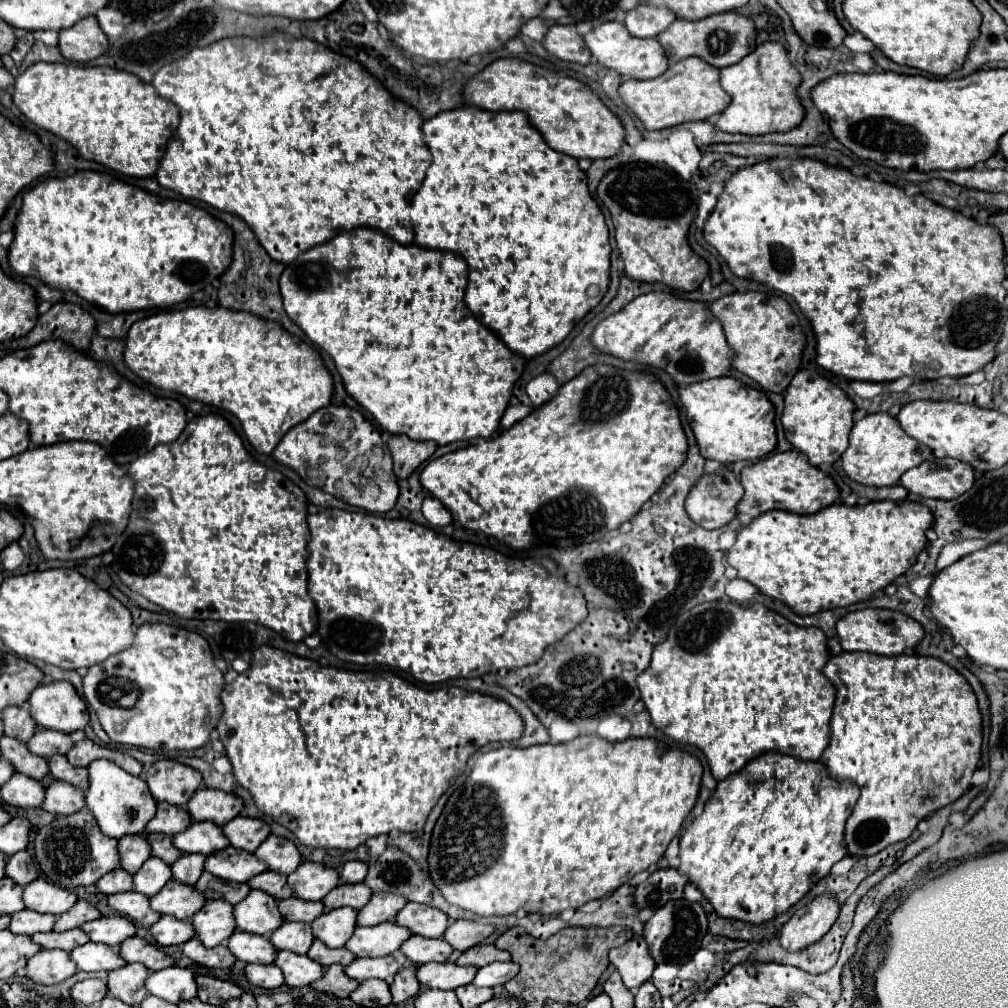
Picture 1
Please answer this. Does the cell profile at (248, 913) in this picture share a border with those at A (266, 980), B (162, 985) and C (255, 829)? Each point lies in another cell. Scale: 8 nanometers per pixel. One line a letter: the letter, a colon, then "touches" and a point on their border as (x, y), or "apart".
A: apart
B: apart
C: apart

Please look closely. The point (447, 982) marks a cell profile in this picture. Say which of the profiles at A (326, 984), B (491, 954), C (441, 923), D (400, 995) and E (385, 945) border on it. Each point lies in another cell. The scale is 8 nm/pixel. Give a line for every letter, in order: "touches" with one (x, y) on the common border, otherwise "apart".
A: apart
B: touches (467, 965)
C: apart
D: touches (416, 976)
E: apart

